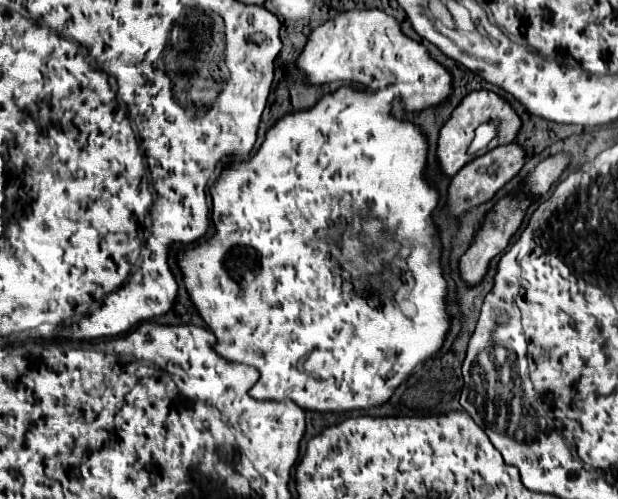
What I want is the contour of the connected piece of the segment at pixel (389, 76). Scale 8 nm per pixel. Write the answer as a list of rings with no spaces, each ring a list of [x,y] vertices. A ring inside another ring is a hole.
[[[380,10],[340,12],[334,20],[312,30],[310,40],[296,62],[310,84],[324,82],[360,82],[364,88],[392,84],[398,88],[408,110],[422,110],[440,104],[452,92],[452,78],[444,66],[434,62],[428,50],[402,34],[398,20]]]

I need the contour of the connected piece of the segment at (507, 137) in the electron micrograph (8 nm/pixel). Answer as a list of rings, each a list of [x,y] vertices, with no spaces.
[[[474,90],[470,92],[468,96],[462,98],[462,102],[454,108],[450,120],[444,124],[444,128],[440,130],[440,138],[438,138],[438,162],[442,166],[442,172],[446,176],[454,176],[466,162],[470,162],[470,156],[468,156],[468,146],[470,142],[474,140],[474,130],[480,126],[480,124],[486,124],[494,118],[500,118],[502,120],[502,128],[500,128],[500,136],[498,136],[498,144],[510,144],[514,142],[514,138],[518,136],[520,132],[520,126],[522,126],[522,120],[520,116],[514,112],[514,108],[510,106],[510,102],[502,96],[498,96],[496,92],[488,92],[488,90]]]

